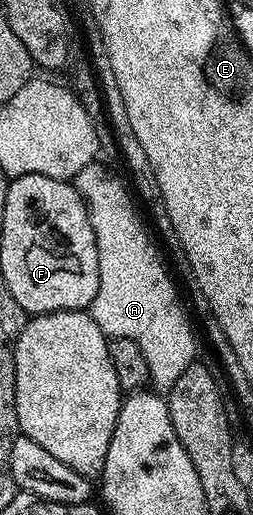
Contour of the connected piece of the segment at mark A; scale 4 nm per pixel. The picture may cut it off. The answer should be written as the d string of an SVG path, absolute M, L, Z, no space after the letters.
M94 161L79 170L75 186L89 210L99 253L99 293L95 293L91 308L93 320L109 339L135 341L143 349L143 357L147 357L152 386L168 389L188 367L194 366L197 355L197 339L181 308L177 287L133 204L127 183L125 188L119 176L112 175L101 161Z

